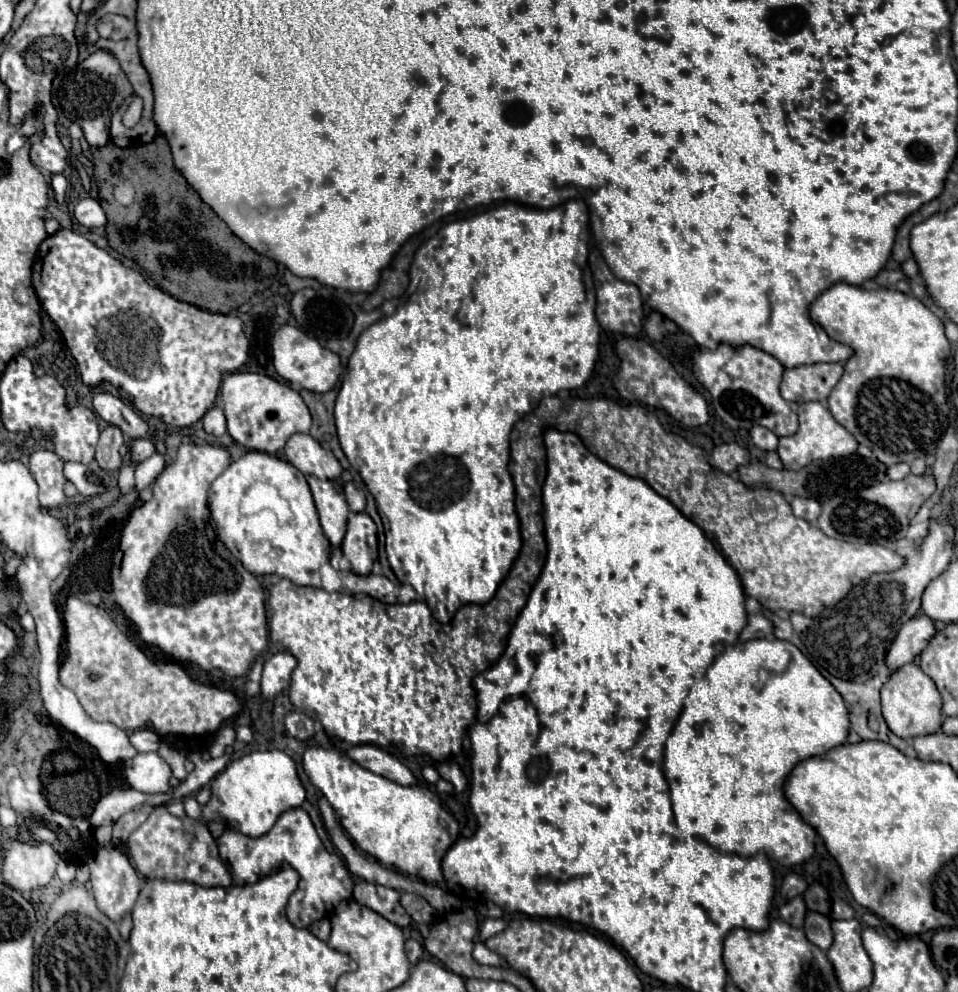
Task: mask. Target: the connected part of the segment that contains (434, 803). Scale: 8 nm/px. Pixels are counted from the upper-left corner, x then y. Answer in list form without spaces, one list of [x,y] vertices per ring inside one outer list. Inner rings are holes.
[[[311,746],[303,752],[303,770],[311,784],[319,788],[323,796],[329,800],[339,824],[363,852],[373,856],[383,866],[397,868],[401,874],[417,876],[429,884],[443,882],[441,860],[449,846],[453,846],[453,842],[459,838],[459,822],[441,806],[441,800],[429,788],[401,786],[385,776],[361,768],[357,762],[349,760],[341,750],[325,750],[317,746]]]

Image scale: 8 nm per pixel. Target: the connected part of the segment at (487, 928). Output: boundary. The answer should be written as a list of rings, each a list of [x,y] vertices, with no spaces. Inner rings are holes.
[[[487,918],[485,922],[483,922],[483,926],[481,926],[481,930],[479,930],[479,938],[481,938],[481,942],[485,942],[487,938],[491,938],[493,934],[497,934],[497,932],[501,932],[503,928],[507,926],[507,922],[505,920],[493,920],[493,918]]]

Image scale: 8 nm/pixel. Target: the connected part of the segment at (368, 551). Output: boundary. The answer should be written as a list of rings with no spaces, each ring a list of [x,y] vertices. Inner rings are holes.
[[[349,514],[347,534],[341,544],[343,556],[351,562],[355,574],[369,574],[377,558],[377,526],[369,514]]]

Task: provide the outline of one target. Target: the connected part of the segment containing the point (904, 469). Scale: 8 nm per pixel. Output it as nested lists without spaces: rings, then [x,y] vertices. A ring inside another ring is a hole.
[[[893,464],[893,466],[889,466],[887,468],[887,476],[891,478],[891,480],[901,480],[901,478],[905,478],[909,474],[909,464]]]

